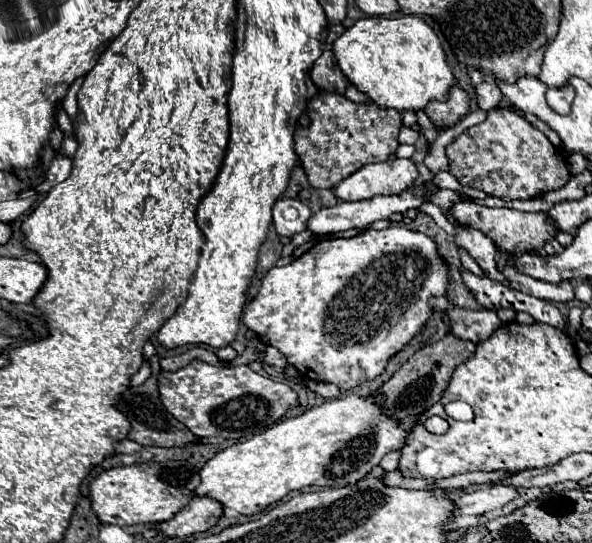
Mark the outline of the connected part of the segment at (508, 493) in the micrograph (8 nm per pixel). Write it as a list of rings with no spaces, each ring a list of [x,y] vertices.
[[[482,487],[476,493],[462,493],[462,495],[456,495],[456,503],[460,503],[460,511],[456,511],[456,515],[452,517],[482,515],[486,511],[502,507],[514,497],[518,497],[518,489],[512,489],[512,487]]]

